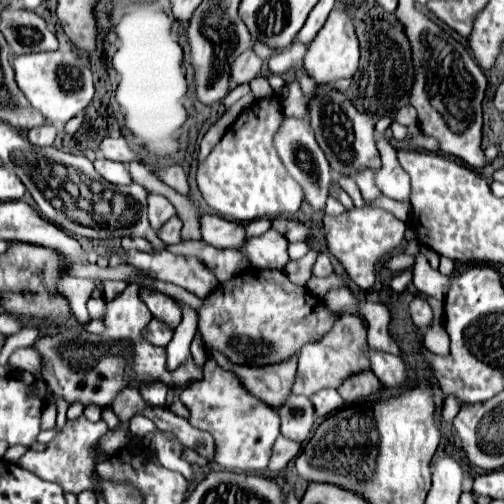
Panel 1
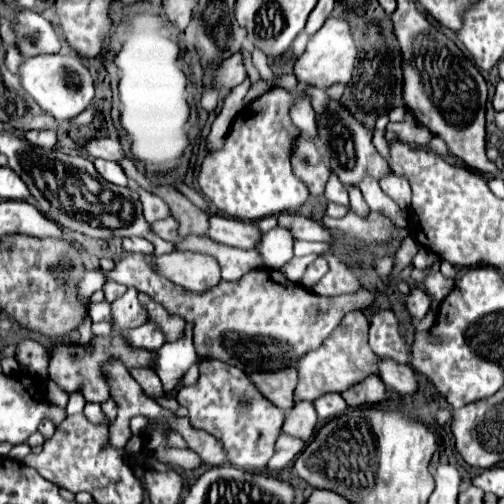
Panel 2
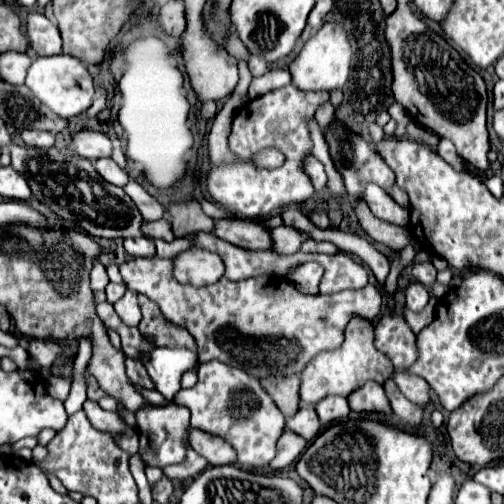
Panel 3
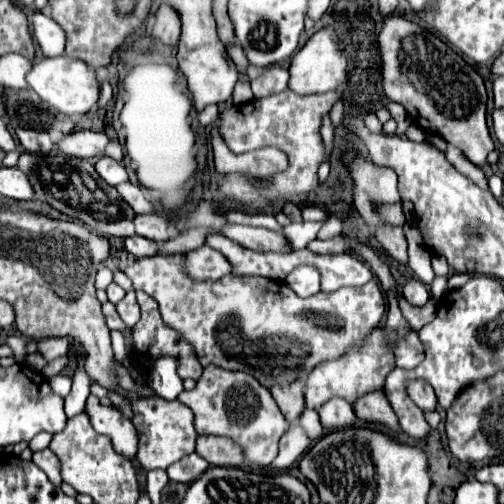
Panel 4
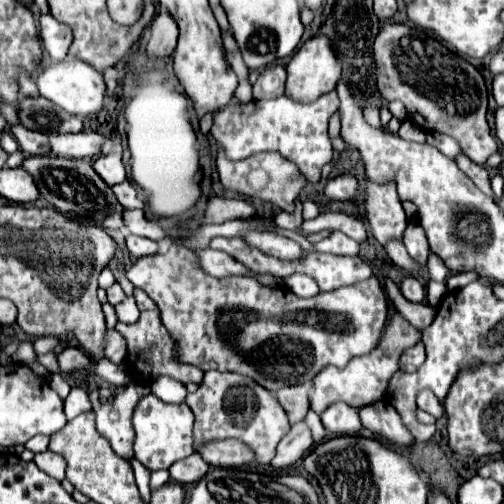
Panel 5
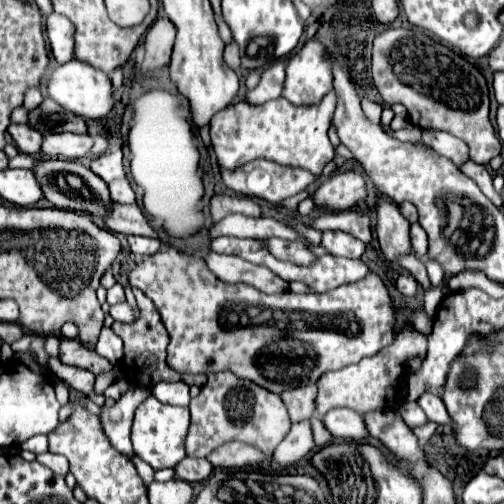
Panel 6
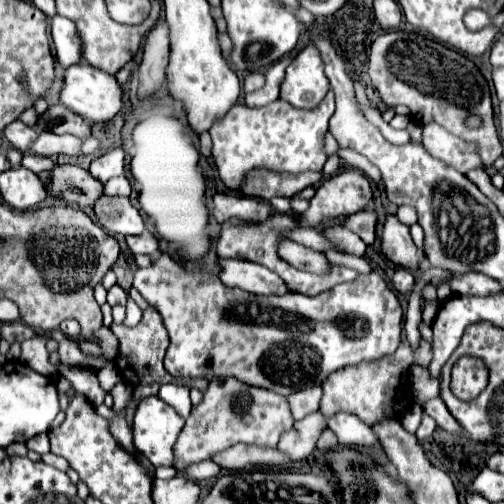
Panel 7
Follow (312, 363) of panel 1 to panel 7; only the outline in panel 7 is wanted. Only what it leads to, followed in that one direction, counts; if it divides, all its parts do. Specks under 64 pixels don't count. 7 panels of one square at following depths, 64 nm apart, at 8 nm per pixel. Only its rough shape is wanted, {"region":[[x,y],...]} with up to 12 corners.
{"region":[[404,338],[392,356],[332,372],[320,412],[352,412],[366,424],[400,418],[408,368]]}

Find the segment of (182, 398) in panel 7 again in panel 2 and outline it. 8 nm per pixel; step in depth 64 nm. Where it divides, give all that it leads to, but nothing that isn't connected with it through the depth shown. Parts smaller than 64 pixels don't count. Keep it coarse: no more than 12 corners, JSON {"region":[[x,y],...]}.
{"region":[[192,322],[158,350],[154,372],[166,392],[194,364]]}

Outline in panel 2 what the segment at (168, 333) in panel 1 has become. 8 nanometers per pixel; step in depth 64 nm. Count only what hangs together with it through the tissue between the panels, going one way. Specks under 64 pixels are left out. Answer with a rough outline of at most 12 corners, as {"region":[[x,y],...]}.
{"region":[[146,322],[124,332],[136,348],[156,350],[166,336],[156,324]]}

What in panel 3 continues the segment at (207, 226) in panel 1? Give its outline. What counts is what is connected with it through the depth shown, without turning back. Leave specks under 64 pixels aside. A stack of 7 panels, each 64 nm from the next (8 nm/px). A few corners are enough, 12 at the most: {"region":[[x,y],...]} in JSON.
{"region":[[220,218],[214,234],[246,250],[268,250],[268,228]]}

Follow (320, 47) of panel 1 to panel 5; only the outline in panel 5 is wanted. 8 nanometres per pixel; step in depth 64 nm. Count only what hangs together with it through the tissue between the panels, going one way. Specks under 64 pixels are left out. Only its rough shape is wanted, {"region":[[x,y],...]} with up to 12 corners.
{"region":[[326,34],[306,40],[286,66],[286,94],[312,102],[332,92],[342,62]]}

